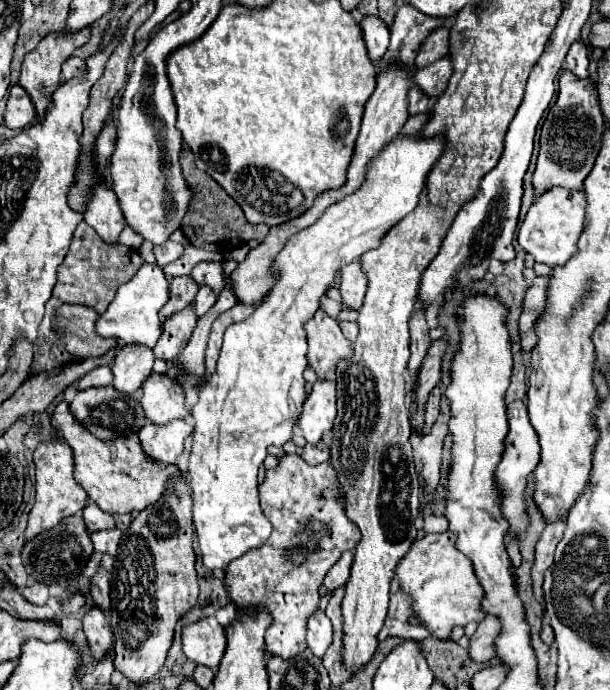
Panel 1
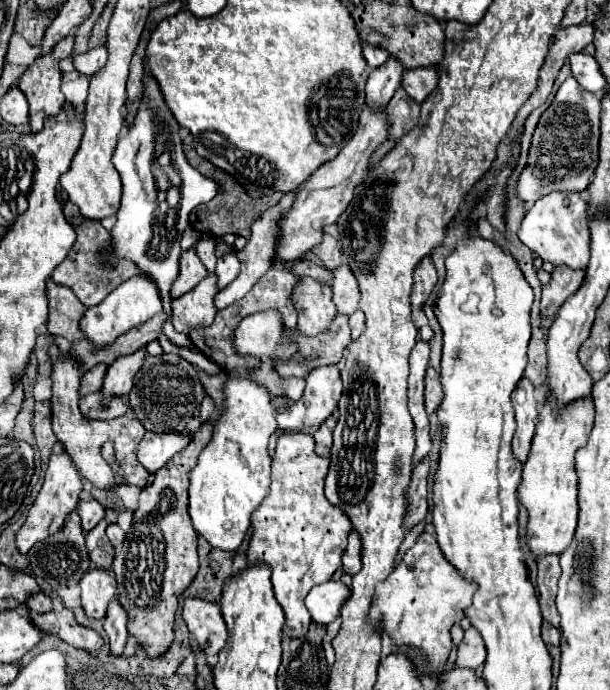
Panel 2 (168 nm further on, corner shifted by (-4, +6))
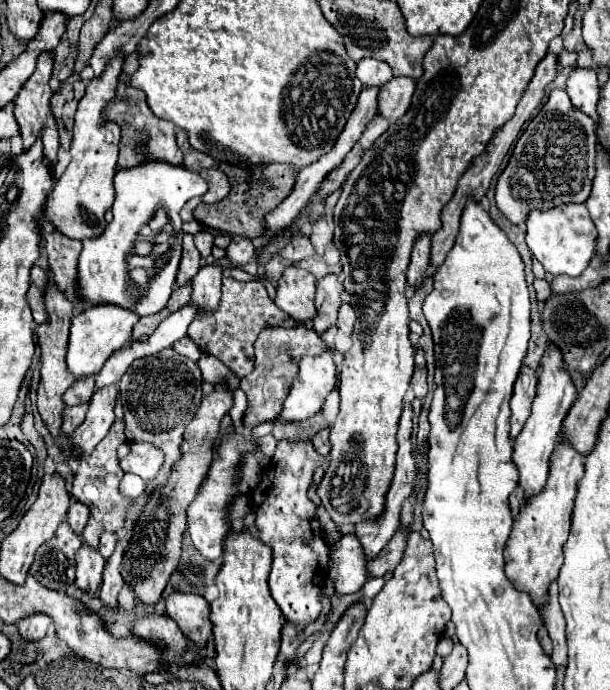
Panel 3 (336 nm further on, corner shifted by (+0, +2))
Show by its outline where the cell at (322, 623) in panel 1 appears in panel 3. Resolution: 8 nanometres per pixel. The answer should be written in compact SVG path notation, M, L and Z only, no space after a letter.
M346 534L340 542L330 546L328 578L334 582L334 596L356 594L364 586L366 560L354 534Z

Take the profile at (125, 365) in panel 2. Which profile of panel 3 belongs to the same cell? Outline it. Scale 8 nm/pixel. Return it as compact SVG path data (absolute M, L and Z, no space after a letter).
M116 384L106 386L106 388L98 388L92 394L86 420L70 436L70 444L82 456L88 456L98 446L98 442L108 434L112 422L116 420L114 418L116 396L118 396L118 386Z

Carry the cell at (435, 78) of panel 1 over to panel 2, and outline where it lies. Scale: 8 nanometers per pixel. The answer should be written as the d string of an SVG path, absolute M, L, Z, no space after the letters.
M432 66L418 68L418 70L406 70L402 76L404 92L418 104L430 94L430 90L434 90L436 84L438 84L438 72Z

